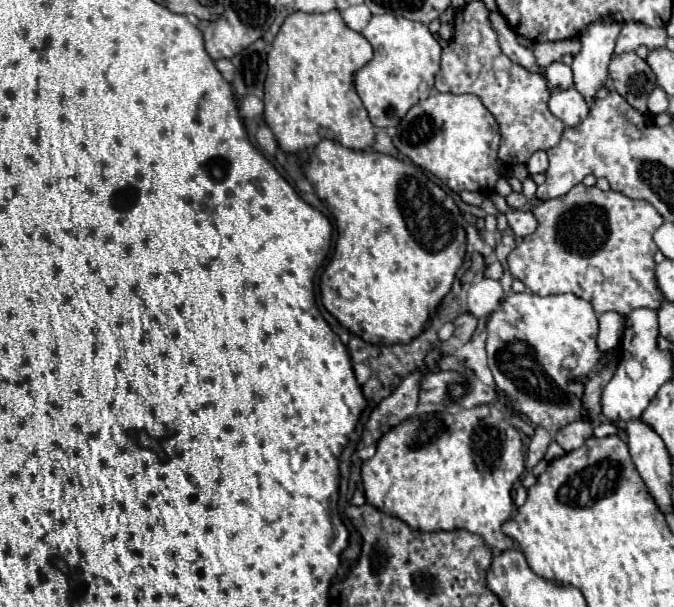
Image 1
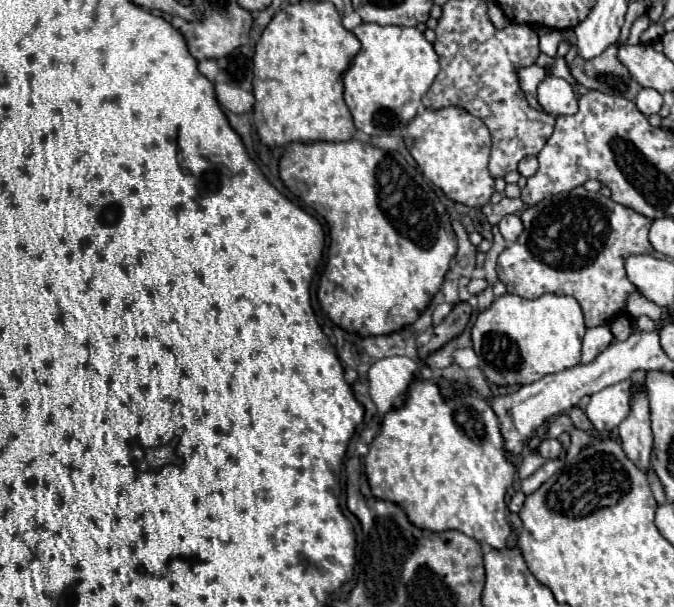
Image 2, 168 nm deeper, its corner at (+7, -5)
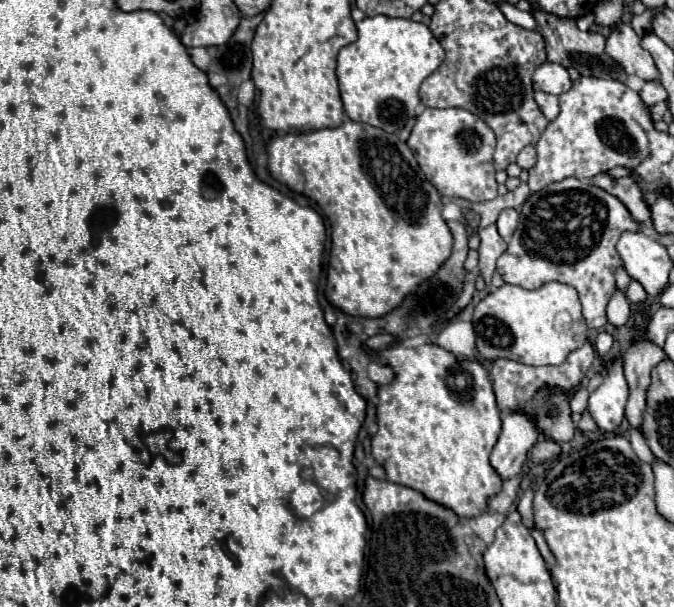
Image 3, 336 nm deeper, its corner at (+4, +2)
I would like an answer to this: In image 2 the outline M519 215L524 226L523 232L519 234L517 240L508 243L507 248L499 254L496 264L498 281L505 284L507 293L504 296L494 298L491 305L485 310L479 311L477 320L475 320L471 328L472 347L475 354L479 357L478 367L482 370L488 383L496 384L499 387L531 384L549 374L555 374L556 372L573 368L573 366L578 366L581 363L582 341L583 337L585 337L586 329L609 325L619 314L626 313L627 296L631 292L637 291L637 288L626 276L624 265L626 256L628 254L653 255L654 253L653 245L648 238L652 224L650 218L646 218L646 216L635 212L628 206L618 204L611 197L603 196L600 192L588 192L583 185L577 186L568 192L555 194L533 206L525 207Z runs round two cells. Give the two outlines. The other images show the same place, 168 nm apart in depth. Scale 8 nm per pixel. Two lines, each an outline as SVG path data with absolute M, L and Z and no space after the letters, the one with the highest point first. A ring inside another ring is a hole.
M583 185L525 207L519 215L523 232L517 240L508 243L507 248L499 254L496 264L498 281L505 284L507 293L529 300L547 293L573 296L581 306L586 329L609 325L619 314L626 313L627 296L636 292L637 288L626 276L624 259L628 254L653 255L653 245L648 238L652 224L650 218L600 192L588 192Z
M505 293L479 311L471 328L471 339L479 357L478 367L488 383L510 387L531 384L549 374L578 366L585 333L581 306L573 296L547 293L529 300Z

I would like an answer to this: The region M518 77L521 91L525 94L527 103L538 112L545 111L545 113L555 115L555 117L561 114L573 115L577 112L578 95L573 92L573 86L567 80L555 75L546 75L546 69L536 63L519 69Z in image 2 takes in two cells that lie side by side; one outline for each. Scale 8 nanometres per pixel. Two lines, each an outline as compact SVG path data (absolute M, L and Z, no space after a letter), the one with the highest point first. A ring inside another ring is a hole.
M535 63L529 67L519 69L518 77L521 91L525 94L527 103L538 112L543 112L543 107L537 101L537 88L546 77L546 69Z
M546 75L544 80L542 80L537 88L537 101L541 107L543 107L545 113L549 115L560 116L563 115L573 115L578 109L578 95L574 92L572 84L569 84L567 80L563 78L558 78L555 75Z

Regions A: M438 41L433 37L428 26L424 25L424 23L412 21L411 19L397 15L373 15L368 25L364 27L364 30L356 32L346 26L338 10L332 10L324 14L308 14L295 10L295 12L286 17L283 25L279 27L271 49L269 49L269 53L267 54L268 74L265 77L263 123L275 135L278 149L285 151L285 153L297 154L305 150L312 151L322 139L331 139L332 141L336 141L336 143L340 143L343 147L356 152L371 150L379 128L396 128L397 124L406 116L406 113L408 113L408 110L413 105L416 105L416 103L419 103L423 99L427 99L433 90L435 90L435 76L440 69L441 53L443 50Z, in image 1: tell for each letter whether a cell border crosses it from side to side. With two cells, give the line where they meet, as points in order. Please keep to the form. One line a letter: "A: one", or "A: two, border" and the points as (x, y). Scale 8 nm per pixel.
A: two, border (361, 32), (372, 48), (372, 57), (355, 75), (353, 84), (369, 120), (377, 129)

